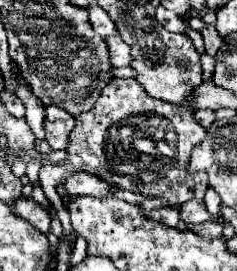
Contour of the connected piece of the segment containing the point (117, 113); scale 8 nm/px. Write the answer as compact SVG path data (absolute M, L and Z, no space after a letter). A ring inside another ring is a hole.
M113 79L97 99L97 105L77 117L77 125L69 135L69 157L61 165L45 165L39 171L41 189L56 209L56 214L67 235L73 233L70 215L63 205L62 197L57 192L59 183L71 175L73 169L87 169L93 175L103 177L109 185L117 185L119 189L129 189L145 197L153 197L153 189L169 189L181 187L191 189L193 199L203 199L207 191L205 173L187 173L189 157L193 145L197 145L205 137L205 129L193 119L193 111L183 109L179 105L171 105L161 99L153 99L147 95L143 85L135 79ZM157 131L155 151L143 153L137 151L131 143L137 139L151 139L151 133ZM129 169L135 169L133 173Z

